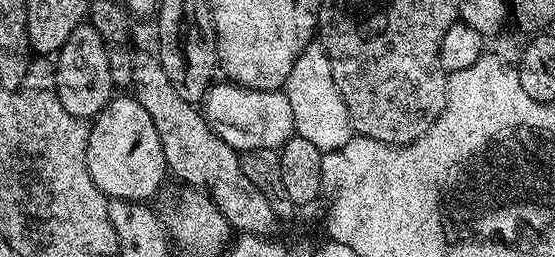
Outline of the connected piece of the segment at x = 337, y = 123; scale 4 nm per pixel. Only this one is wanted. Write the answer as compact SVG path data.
M313 43L304 49L288 76L286 92L290 107L294 107L297 134L302 139L310 140L315 147L323 151L341 149L352 141L354 130L350 111L346 111L346 103L334 83L330 59L323 45Z

